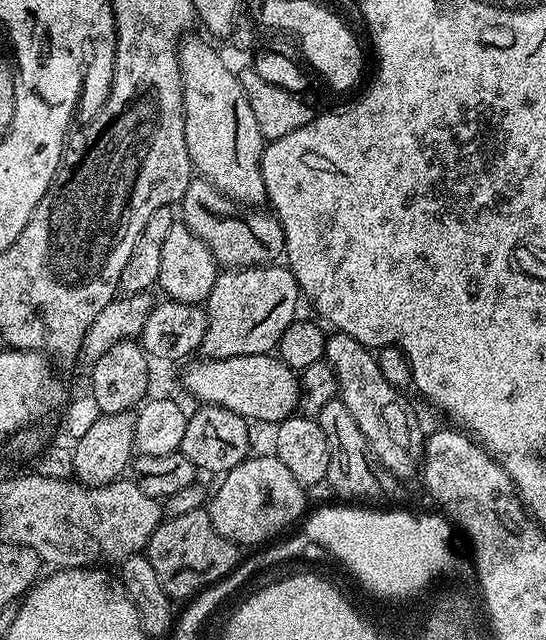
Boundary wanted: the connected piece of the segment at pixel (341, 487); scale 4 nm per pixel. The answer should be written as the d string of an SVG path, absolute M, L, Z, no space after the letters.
M339 399L326 403L326 407L322 407L318 414L318 420L330 447L330 467L326 485L340 496L337 498L348 503L363 503L368 507L391 506L395 502L392 500L400 493L398 479L374 460L369 443L358 427L357 420L346 409L346 404Z

